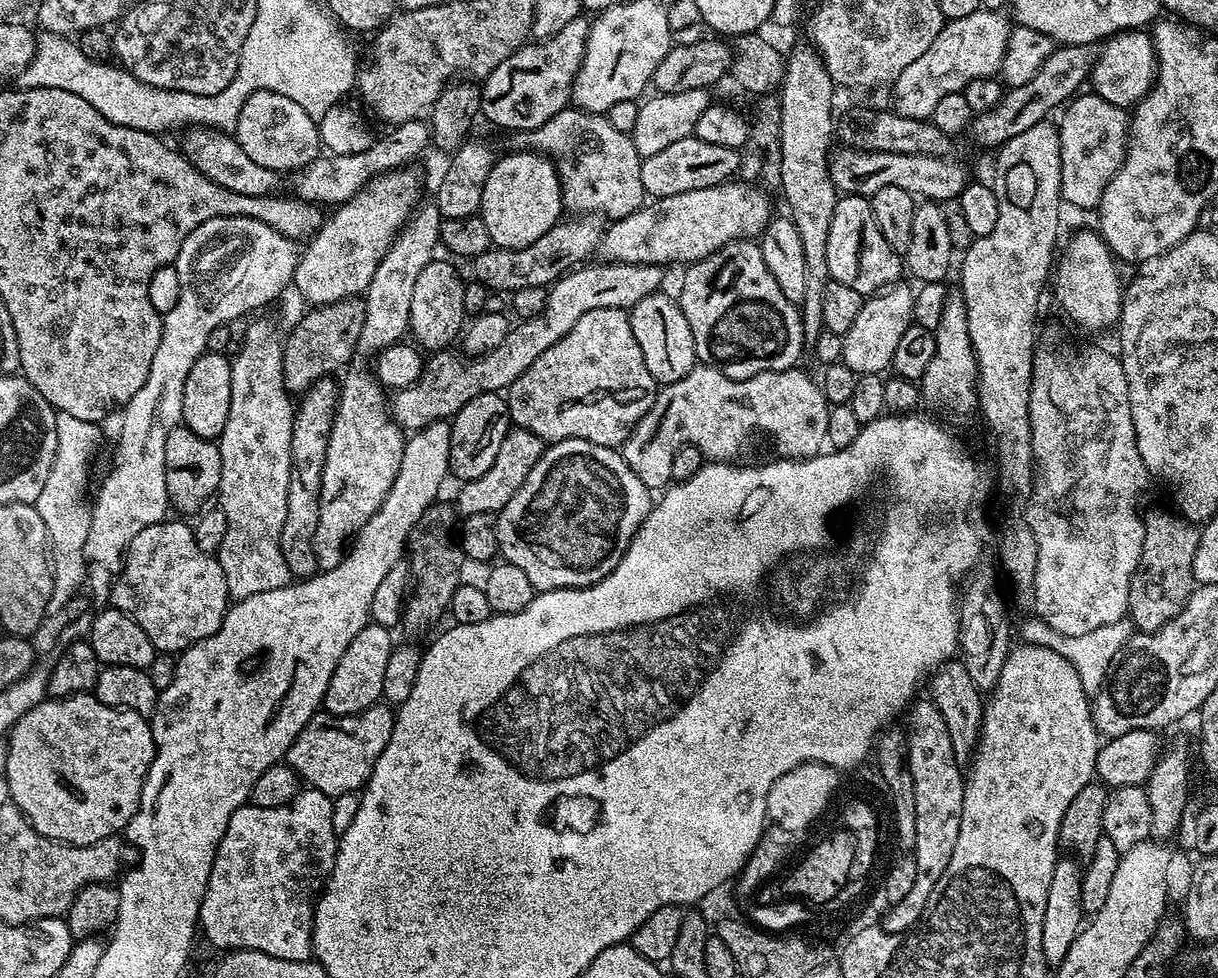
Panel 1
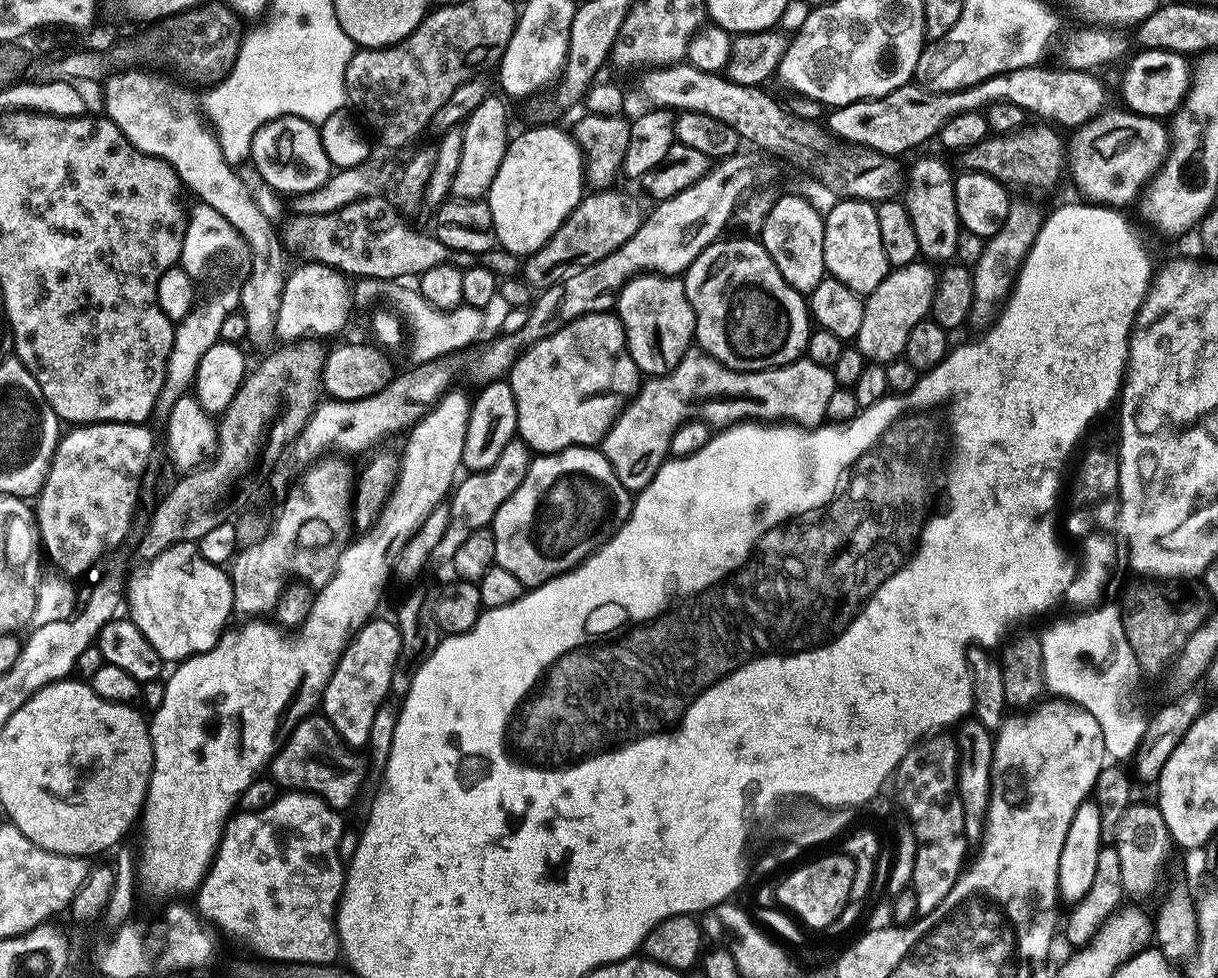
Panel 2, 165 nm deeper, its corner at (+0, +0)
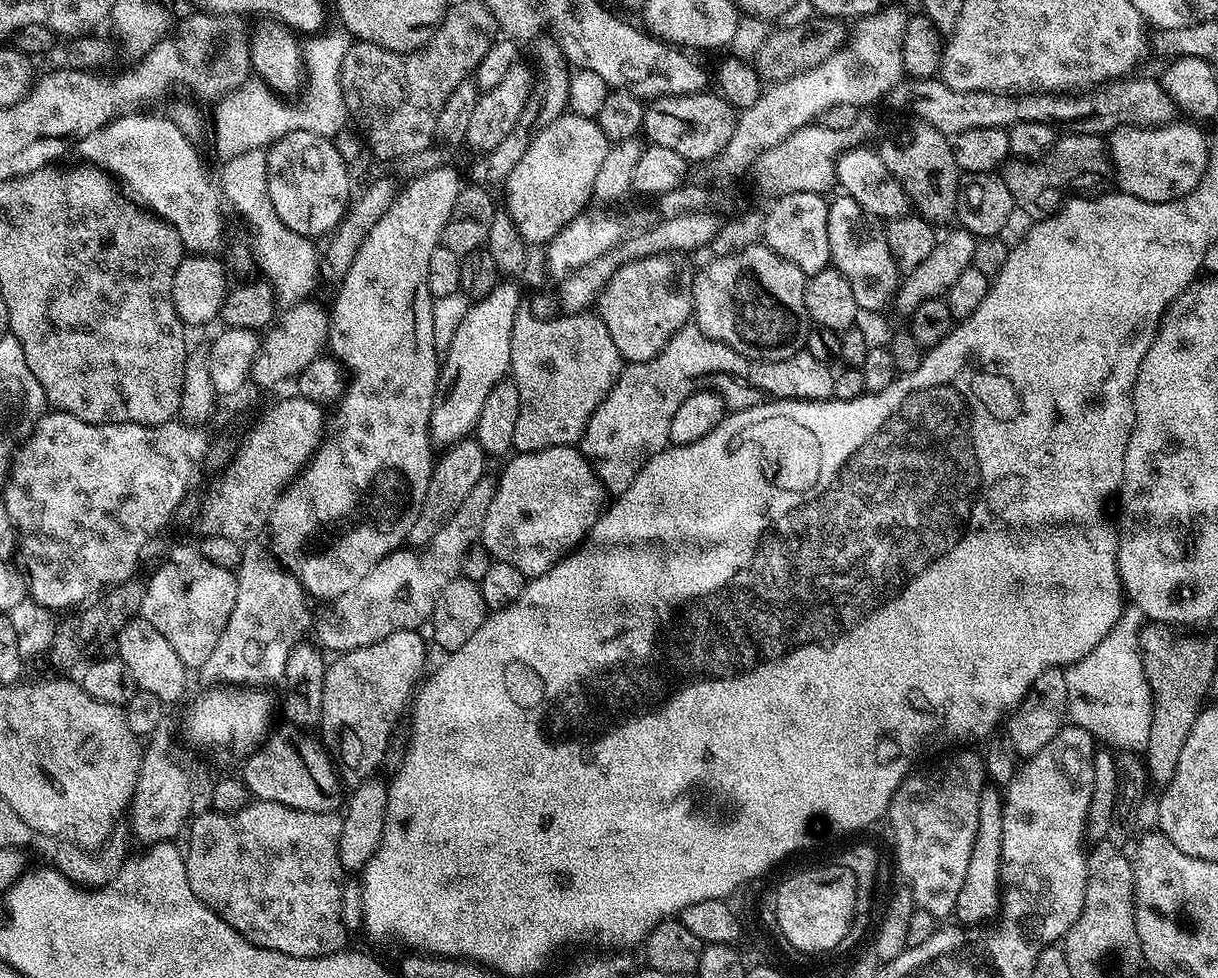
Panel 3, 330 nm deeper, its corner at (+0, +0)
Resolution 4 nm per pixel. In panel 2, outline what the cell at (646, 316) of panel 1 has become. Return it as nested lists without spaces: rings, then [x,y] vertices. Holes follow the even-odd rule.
[[[645,274],[634,277],[617,296],[614,311],[624,327],[630,354],[645,377],[665,376],[693,347],[694,310],[686,298],[680,276]]]

